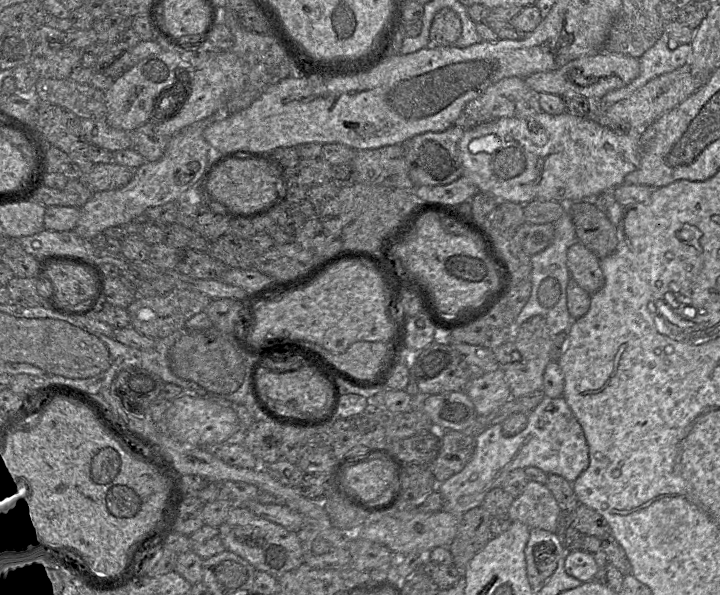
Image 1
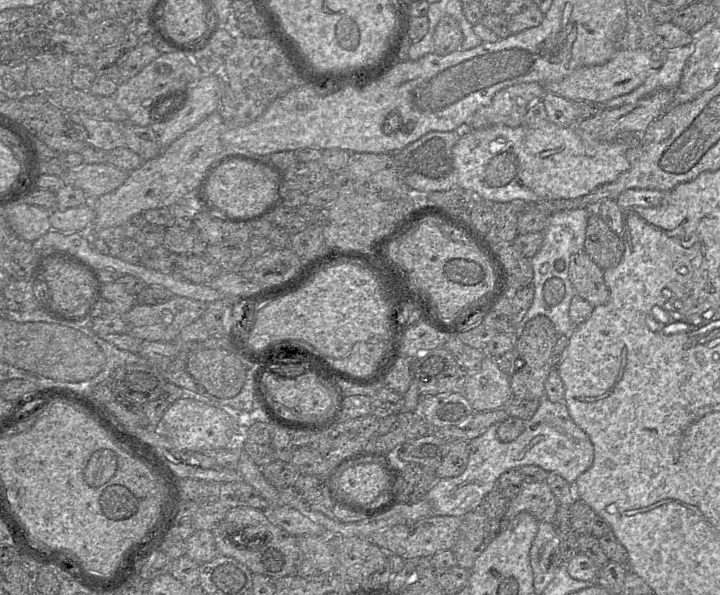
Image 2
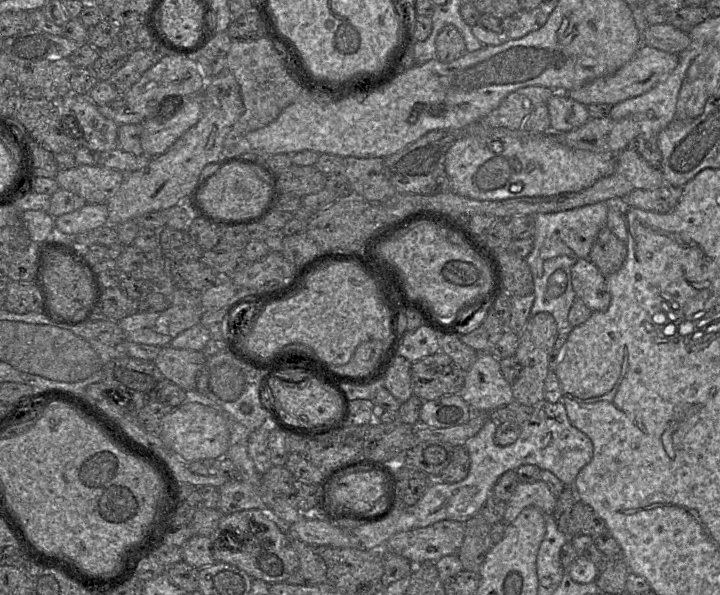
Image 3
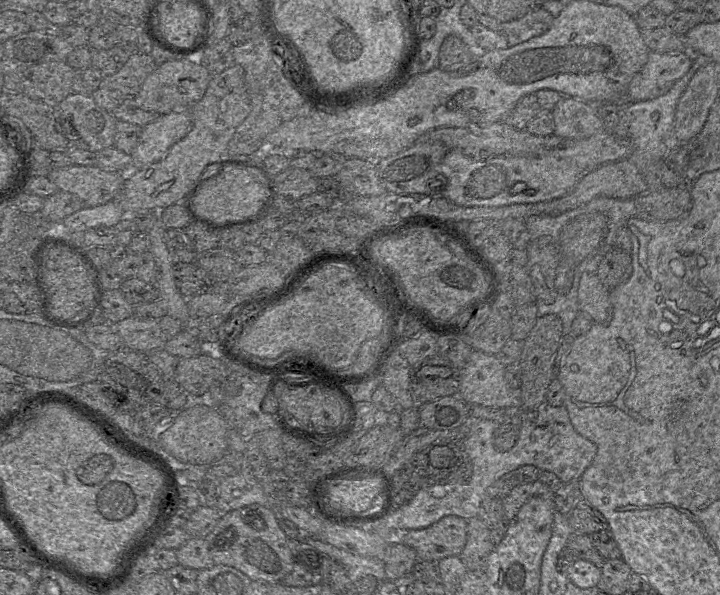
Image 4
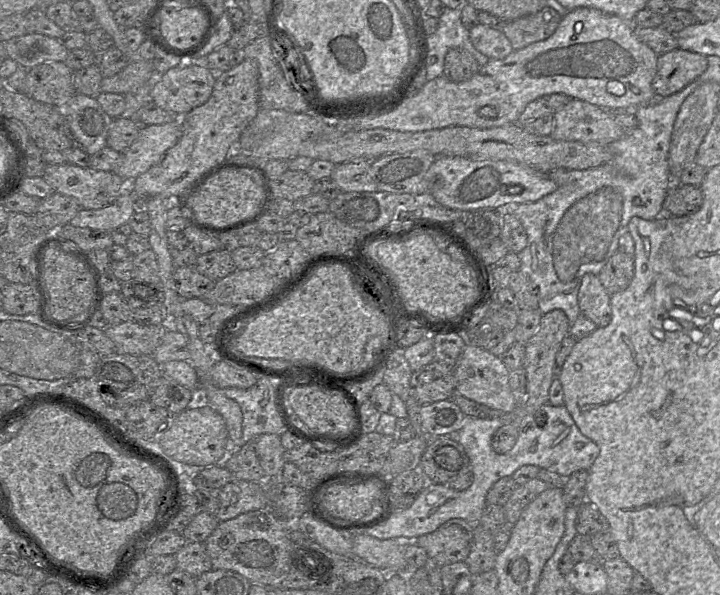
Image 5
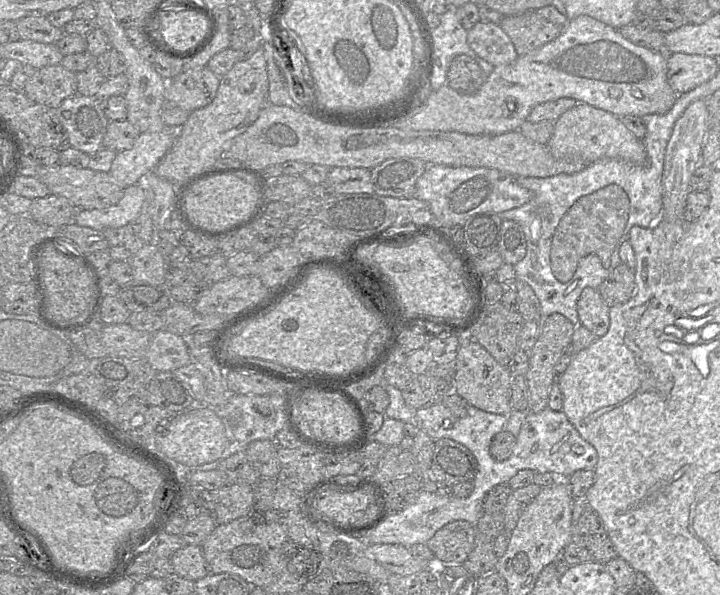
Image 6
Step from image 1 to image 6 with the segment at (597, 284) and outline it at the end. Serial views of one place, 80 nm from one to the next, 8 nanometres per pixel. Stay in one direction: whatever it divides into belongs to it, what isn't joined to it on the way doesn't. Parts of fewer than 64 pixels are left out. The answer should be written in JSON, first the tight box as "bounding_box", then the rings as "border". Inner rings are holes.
{"bounding_box":[577,287,609,338],"border":[[[586,287],[577,302],[580,325],[596,338],[605,335],[609,329],[609,309],[598,289]]]}

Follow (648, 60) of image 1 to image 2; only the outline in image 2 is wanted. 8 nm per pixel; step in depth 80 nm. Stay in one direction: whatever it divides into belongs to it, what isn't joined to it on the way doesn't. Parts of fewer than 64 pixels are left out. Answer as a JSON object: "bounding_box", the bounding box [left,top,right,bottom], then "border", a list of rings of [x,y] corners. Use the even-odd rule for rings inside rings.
{"bounding_box":[605,46,693,109],"border":[[[693,46],[673,50],[651,49],[652,70],[646,80],[628,94],[614,97],[605,103],[607,109],[634,103],[656,89],[677,89],[685,65],[693,53]]]}

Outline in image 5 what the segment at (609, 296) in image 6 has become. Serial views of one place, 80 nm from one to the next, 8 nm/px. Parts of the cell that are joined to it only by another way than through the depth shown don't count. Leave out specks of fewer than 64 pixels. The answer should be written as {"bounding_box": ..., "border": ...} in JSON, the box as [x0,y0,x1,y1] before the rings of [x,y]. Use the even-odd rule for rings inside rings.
{"bounding_box":[598,252,634,294],"border":[[[616,252],[601,269],[598,278],[609,294],[624,291],[634,276],[633,256]]]}

